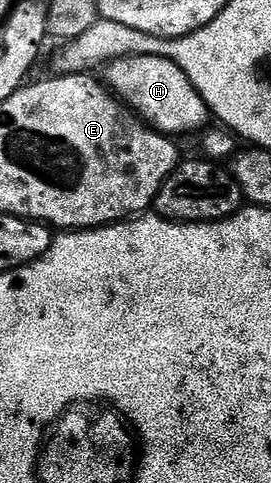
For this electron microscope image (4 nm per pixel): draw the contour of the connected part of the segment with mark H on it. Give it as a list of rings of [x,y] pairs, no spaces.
[[[166,56],[121,57],[104,65],[104,72],[104,83],[146,124],[159,132],[178,138],[184,132],[200,133],[210,123],[211,113],[199,90],[191,86],[191,78]]]

